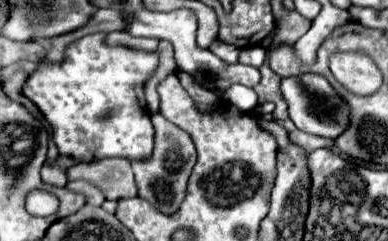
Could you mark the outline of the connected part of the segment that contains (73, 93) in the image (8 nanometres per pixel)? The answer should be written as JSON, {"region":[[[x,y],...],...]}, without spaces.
{"region":[[[91,34],[67,48],[67,58],[63,64],[47,64],[41,60],[37,72],[33,72],[23,84],[23,94],[35,102],[53,128],[53,140],[59,154],[77,158],[81,162],[101,160],[101,158],[129,158],[145,160],[153,150],[153,124],[145,106],[143,84],[157,68],[159,58],[155,52],[137,52],[129,48],[111,48],[105,44],[105,34]]]}

